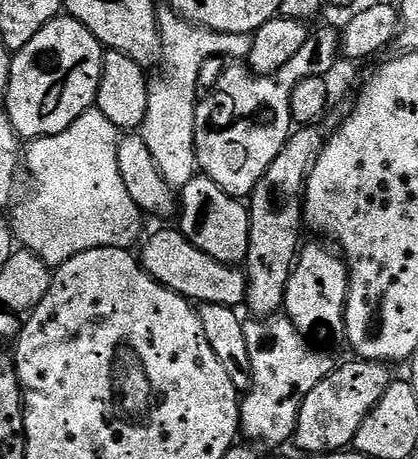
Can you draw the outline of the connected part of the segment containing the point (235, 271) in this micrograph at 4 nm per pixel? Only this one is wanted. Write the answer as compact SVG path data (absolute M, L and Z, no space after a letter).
M179 229L160 230L144 246L142 265L148 274L170 288L175 294L181 294L196 304L210 302L240 308L245 305L248 296L248 279L243 269L227 266L194 248L190 240Z

